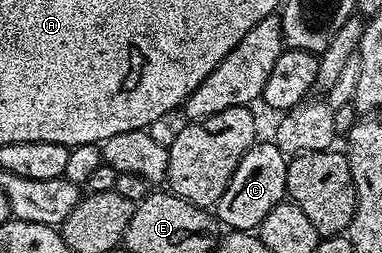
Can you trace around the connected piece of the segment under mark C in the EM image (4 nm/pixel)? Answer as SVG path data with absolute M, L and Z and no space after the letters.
M273 142L254 143L239 161L227 189L223 189L223 197L215 205L216 218L222 224L225 222L229 231L256 232L263 217L286 198L288 168L287 156Z

